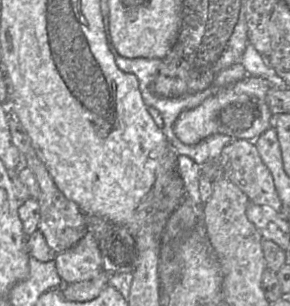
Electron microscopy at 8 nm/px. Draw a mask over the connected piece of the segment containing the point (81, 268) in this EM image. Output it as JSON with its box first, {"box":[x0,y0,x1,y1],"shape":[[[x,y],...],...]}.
{"box":[54,232,103,284],"shape":[[[90,232],[75,246],[56,254],[54,262],[64,284],[93,279],[103,270],[97,242]]]}

